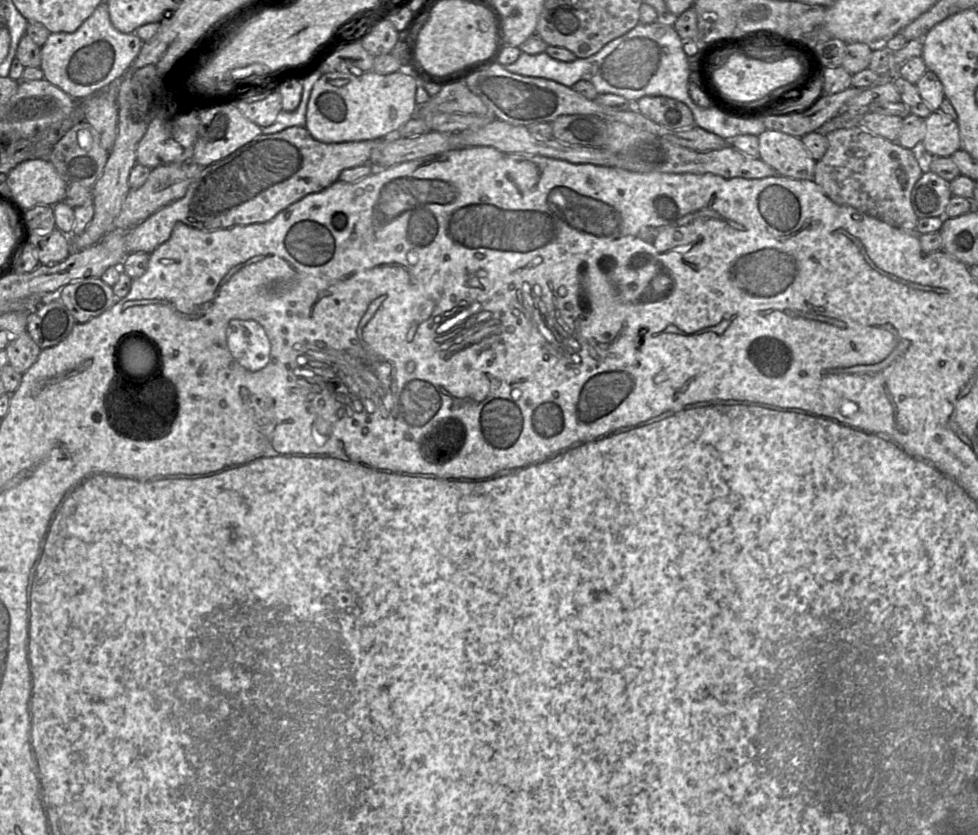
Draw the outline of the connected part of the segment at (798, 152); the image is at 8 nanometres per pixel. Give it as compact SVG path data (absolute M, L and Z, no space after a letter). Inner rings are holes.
M766 129L760 135L759 158L776 170L776 174L794 179L813 180L816 162L803 145L801 138Z

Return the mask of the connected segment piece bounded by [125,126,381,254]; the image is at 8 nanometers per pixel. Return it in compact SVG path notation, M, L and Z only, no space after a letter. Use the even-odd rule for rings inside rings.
M296 126L273 134L260 134L223 160L203 168L188 186L184 197L159 209L144 222L128 230L125 242L126 254L136 252L151 254L170 238L178 222L201 231L215 231L237 225L268 222L279 212L305 196L320 192L332 185L338 180L343 170L368 164L372 150L380 141L381 139L372 139L323 143L314 139L305 127Z

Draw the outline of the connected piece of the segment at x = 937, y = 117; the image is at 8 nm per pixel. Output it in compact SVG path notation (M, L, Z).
M942 111L931 112L924 120L924 138L918 151L928 157L951 157L959 149L957 121Z

